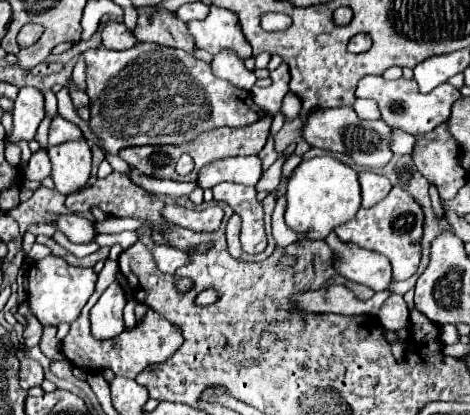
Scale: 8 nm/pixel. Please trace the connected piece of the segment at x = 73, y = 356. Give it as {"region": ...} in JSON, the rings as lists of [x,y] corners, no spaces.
{"region":[[[108,260],[104,270],[98,274],[98,282],[96,282],[96,292],[92,294],[88,304],[84,306],[82,314],[78,316],[78,320],[72,322],[72,328],[68,332],[68,336],[62,340],[62,352],[64,356],[76,364],[82,370],[88,372],[100,372],[100,368],[110,368],[116,376],[124,376],[124,378],[136,378],[144,368],[152,366],[152,364],[160,364],[164,360],[168,360],[182,344],[182,334],[180,328],[174,326],[172,322],[168,322],[162,314],[158,314],[156,310],[148,310],[142,324],[138,324],[132,330],[126,330],[124,334],[110,338],[110,340],[96,340],[94,336],[90,336],[90,308],[96,304],[98,298],[102,296],[102,292],[110,286],[110,282],[116,280],[116,262]]]}

